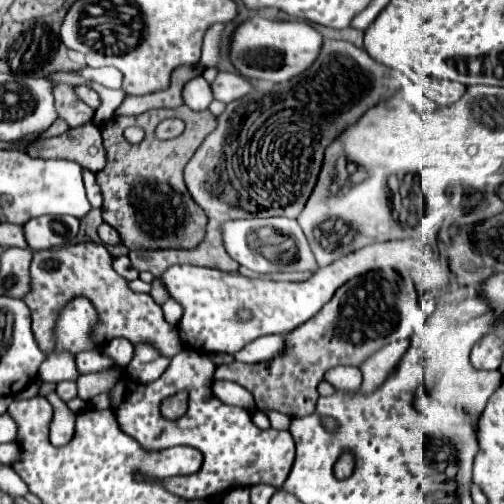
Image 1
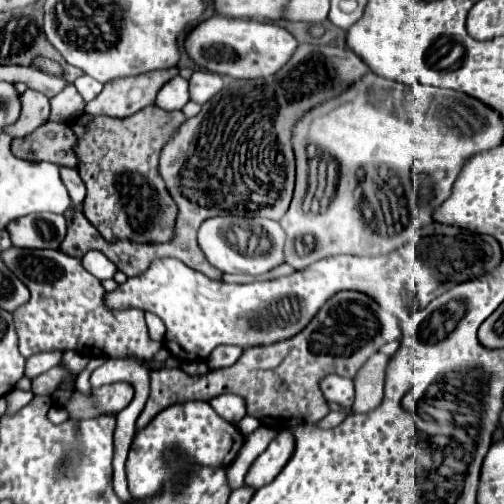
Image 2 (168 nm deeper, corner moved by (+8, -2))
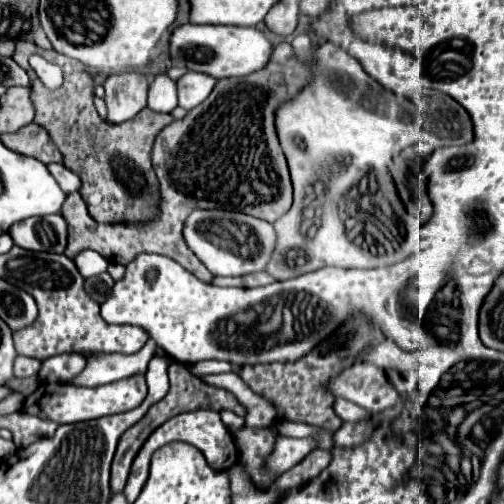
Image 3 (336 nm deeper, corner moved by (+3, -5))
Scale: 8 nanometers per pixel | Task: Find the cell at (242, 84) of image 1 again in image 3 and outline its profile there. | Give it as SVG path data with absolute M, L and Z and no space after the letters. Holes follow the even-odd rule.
M187 72L177 80L179 90L179 106L185 110L191 110L207 100L211 90L215 88L217 78L201 72Z

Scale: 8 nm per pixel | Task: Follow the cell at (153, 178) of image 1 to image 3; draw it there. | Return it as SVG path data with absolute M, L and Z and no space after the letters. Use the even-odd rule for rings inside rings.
M21 42L17 44L17 56L13 56L13 60L25 68L29 72L29 78L33 80L31 88L33 88L33 104L35 104L35 112L37 112L37 124L41 124L43 128L49 130L51 140L55 142L55 146L59 148L59 152L63 154L63 166L71 168L71 172L75 172L77 176L81 176L81 196L87 204L87 210L91 214L93 220L97 220L99 224L113 224L113 222L123 222L123 224L147 224L153 222L159 212L161 212L161 192L159 192L159 180L153 172L153 164L151 164L151 150L155 144L157 134L173 122L171 114L161 114L149 108L143 108L135 118L121 122L121 124L109 124L105 120L101 120L101 116L97 114L95 106L93 106L93 76L89 76L87 72L81 70L81 66L77 64L77 60L69 60L67 56L61 56L55 50L43 50L37 48L37 44L29 44L29 42ZM31 54L39 54L45 56L45 60L57 64L63 68L63 86L57 90L49 90L35 74L35 70L29 66L29 56Z

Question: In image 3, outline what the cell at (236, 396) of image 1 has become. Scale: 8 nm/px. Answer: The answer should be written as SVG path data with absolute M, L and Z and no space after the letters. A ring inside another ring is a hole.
M221 410L221 420L223 420L223 424L225 424L231 432L239 432L239 430L245 426L245 418L237 416L237 414L231 412L231 410Z

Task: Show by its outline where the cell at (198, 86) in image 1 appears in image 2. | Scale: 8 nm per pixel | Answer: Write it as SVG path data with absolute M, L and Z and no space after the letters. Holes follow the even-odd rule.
M180 75L172 77L156 95L156 105L164 111L182 109L188 103L188 81Z

